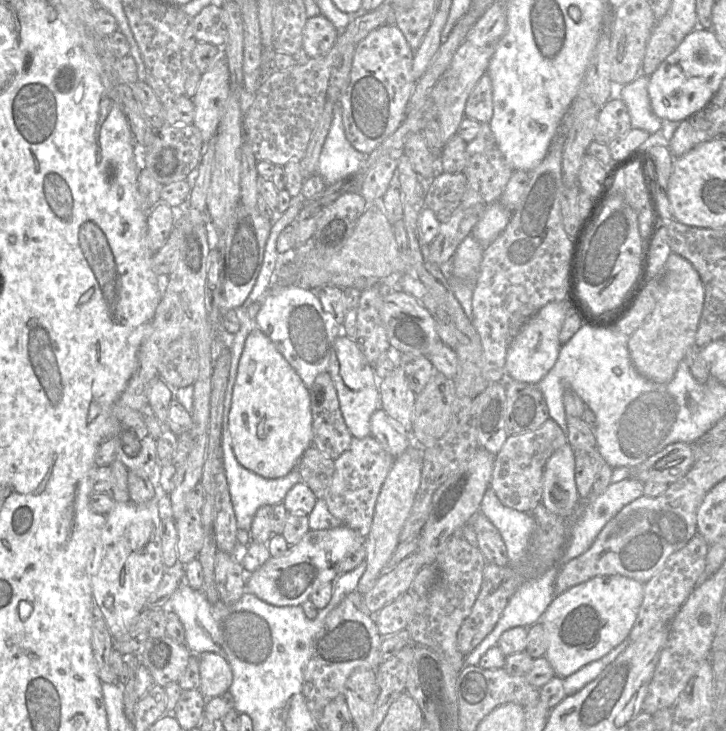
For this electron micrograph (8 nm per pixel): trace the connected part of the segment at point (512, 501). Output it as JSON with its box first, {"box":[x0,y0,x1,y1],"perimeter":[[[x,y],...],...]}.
{"box":[490,418,568,513],"perimeter":[[[551,418],[533,431],[508,436],[495,456],[490,481],[490,488],[500,502],[519,512],[531,513],[542,499],[543,472],[546,462],[556,450],[566,443],[568,443],[567,435]]]}

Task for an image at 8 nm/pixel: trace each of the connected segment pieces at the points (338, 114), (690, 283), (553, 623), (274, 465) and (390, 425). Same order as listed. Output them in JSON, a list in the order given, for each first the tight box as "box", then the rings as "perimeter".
[{"box":[317,105,365,186],"perimeter":[[[335,105],[332,123],[324,142],[317,167],[317,174],[330,186],[353,177],[360,171],[365,154],[357,151],[347,140],[342,120],[342,109]]]},{"box":[628,252,704,384],"perimeter":[[[672,252],[660,276],[654,310],[628,340],[630,357],[639,374],[660,384],[672,380],[687,349],[695,345],[703,301],[704,288],[698,272],[689,261]]]},{"box":[539,575,644,678],"perimeter":[[[622,575],[597,576],[556,595],[539,621],[546,634],[545,657],[555,676],[566,678],[622,643],[630,634],[643,598],[644,584]]]},{"box":[229,329,312,479],"perimeter":[[[260,329],[252,330],[240,358],[229,413],[229,431],[237,461],[267,479],[281,478],[294,469],[312,445],[309,389]]]},{"box":[370,409,413,458],"perimeter":[[[377,409],[370,418],[371,436],[374,437],[394,458],[400,456],[413,443],[410,433],[382,409]]]}]

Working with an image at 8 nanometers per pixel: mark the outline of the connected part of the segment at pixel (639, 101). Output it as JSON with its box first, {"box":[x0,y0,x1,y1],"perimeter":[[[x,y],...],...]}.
{"box":[614,74,663,135],"perimeter":[[[640,74],[632,82],[616,86],[614,96],[619,96],[626,104],[631,127],[644,130],[651,135],[662,128],[663,121],[651,108],[648,84],[649,76]]]}

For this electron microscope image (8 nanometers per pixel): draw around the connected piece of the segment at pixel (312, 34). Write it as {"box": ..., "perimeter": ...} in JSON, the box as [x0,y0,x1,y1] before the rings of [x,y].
{"box":[302,15,339,58],"perimeter":[[[323,15],[308,18],[303,29],[302,49],[309,58],[325,55],[333,48],[339,34]]]}

